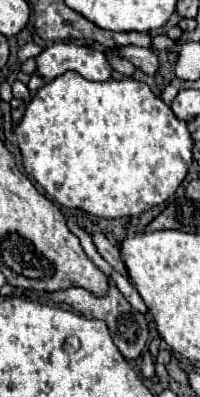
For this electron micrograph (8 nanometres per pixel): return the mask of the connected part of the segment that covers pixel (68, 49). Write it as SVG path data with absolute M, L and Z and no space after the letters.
M59 42L45 48L37 58L37 74L43 76L45 82L75 70L87 80L109 80L111 78L111 64L103 58L103 52L77 46L73 42Z

